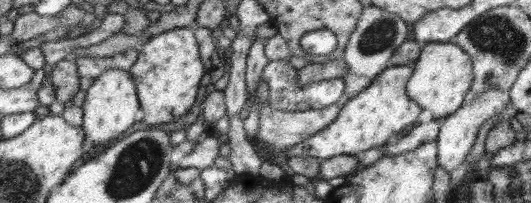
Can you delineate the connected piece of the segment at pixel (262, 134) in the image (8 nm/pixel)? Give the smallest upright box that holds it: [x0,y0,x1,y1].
[257,101,341,152]

